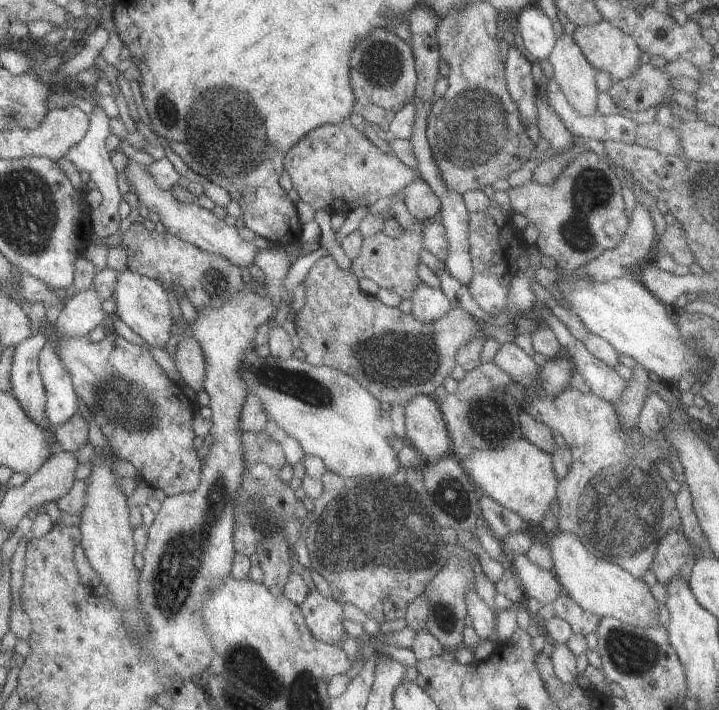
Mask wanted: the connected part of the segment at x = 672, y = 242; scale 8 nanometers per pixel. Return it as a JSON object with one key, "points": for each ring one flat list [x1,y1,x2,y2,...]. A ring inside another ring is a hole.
{"points":[[665,214,663,218,665,218,667,228,665,228,663,236,655,242,655,250,653,250,651,260,661,258,663,254,669,254,675,260,677,266,685,264,685,266,695,268,695,256,693,256,693,252,689,250,689,246,685,242,685,230,683,230,683,226,671,214]]}

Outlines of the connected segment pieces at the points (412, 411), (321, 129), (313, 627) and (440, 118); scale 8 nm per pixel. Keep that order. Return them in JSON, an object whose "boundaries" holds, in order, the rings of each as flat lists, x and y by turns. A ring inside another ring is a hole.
{"boundaries":[[[415,396,405,404,405,444,419,452,425,462,437,462,449,454,449,432,439,412,437,400,429,396]],[[345,118,341,124,325,124,307,132,289,148,289,152,285,152,283,170,289,174,293,190,301,202,309,204,315,212,325,210,327,214,343,216,359,206,375,204,377,198,393,196,419,180,417,168,413,170,395,156,387,156,377,150,351,126,349,118]],[[309,590,303,602,299,604,299,610,303,614,305,626,311,632,311,636,323,644,341,646,347,630,345,630,345,618,343,618,343,604,321,596,321,592]],[[475,2,463,10,457,10,441,18,435,30,435,42,441,54,441,62,449,66,449,74,447,74,447,90,441,96,437,96,431,104,425,136,443,182,461,196,467,190,483,190,491,182,507,178,531,158,531,152,535,148,535,144,525,136,525,124,519,118,517,104,511,100,507,92,505,64,501,62,497,40,499,34,499,28,495,24,497,14,499,12,491,8,487,2]]]}

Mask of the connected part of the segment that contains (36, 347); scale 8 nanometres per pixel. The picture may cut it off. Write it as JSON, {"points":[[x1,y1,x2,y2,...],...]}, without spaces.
{"points":[[39,332,13,346,9,370,11,394,21,404,21,410,41,428,49,426,49,420,45,418,45,390,39,372,39,352,45,344,47,338]]}

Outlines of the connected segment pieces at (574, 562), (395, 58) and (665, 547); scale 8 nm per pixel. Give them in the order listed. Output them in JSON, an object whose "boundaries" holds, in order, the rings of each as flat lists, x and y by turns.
{"boundaries":[[[551,532,547,536,547,550,551,554,551,572,561,584,561,592,567,594,579,608,599,618,617,618,631,626,655,626,657,620,657,600,651,596,649,586,641,578,633,578,629,572,619,568,609,560,593,556,573,532]],[[387,28,371,30,355,48,349,58,349,84,355,96,355,104,365,106,373,104,393,112,399,112,403,106,413,102,417,72,415,72,415,56,411,44,393,34]],[[669,530,657,544,653,554,653,564,649,570,657,576,657,584,667,584,673,576,689,578,695,564,695,554,689,540,679,530]]]}

